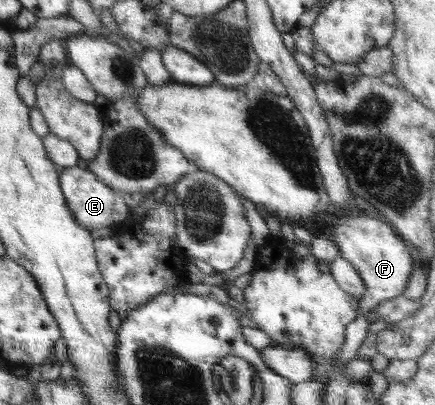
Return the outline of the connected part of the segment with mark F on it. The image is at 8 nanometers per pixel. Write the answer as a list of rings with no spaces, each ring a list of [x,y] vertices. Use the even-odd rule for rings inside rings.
[[[341,212],[336,214],[338,217],[333,221],[333,229],[331,229],[333,241],[337,243],[336,247],[339,247],[339,256],[355,266],[365,289],[361,300],[358,301],[356,318],[347,324],[345,342],[334,358],[336,366],[341,367],[356,359],[357,351],[369,333],[367,313],[382,301],[401,296],[405,291],[413,271],[410,255],[413,252],[407,251],[404,241],[398,237],[390,224],[387,225],[379,219],[373,219],[365,213],[357,215],[357,213]]]

